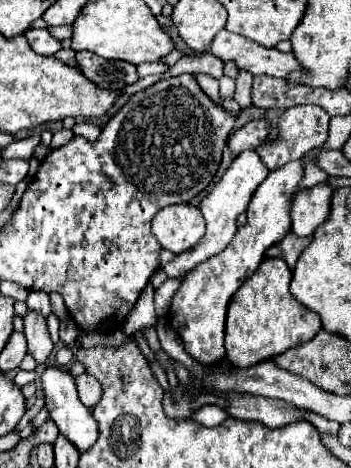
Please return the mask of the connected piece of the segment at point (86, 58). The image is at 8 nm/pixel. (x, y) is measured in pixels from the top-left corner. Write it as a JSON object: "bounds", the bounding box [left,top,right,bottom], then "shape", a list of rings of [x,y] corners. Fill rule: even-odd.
{"bounds":[77,52,139,90],"shape":[[[77,52],[77,68],[97,86],[107,90],[121,90],[127,84],[139,80],[137,70],[131,62],[121,60],[103,60],[91,52]]]}

